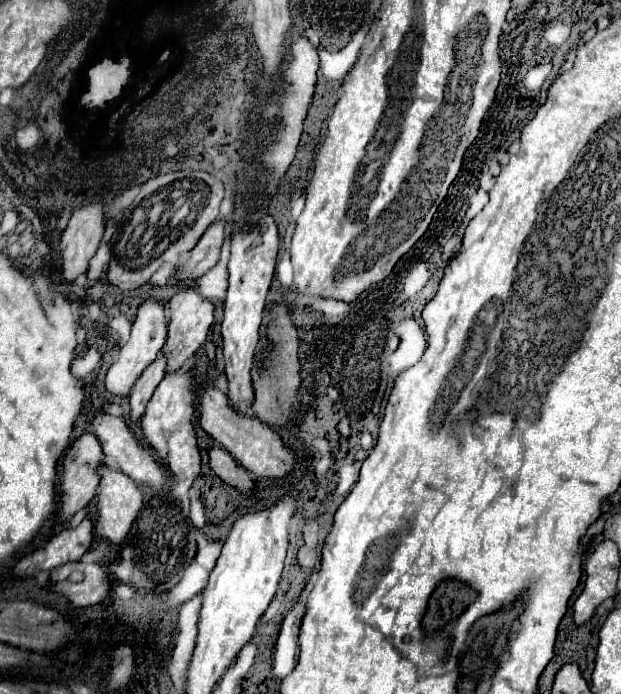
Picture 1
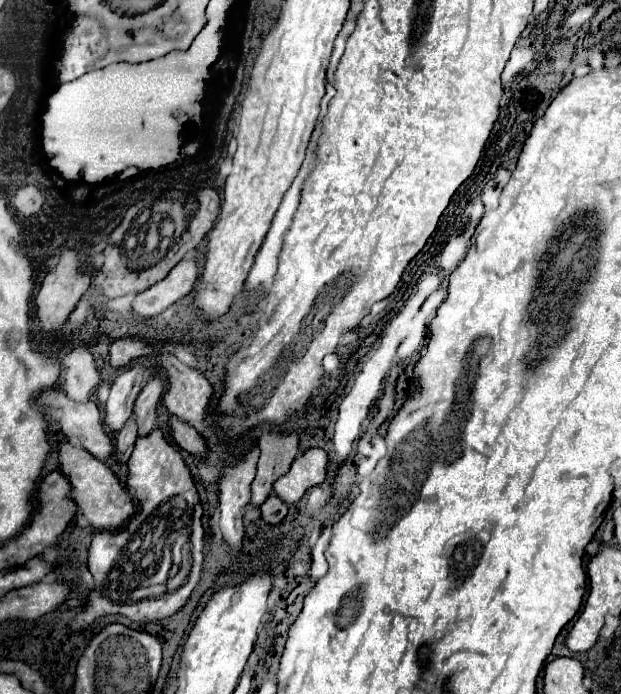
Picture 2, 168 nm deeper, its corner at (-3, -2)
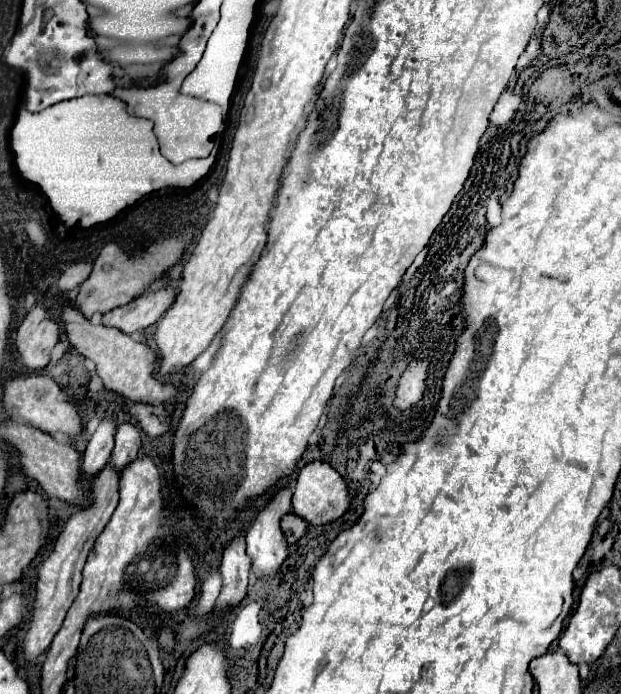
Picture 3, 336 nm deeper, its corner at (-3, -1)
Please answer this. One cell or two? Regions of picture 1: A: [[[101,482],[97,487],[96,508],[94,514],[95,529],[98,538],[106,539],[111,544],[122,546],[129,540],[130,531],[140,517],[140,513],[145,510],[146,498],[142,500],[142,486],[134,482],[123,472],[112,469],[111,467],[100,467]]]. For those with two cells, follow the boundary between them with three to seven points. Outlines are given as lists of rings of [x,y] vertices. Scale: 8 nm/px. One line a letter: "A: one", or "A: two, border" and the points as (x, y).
A: one

